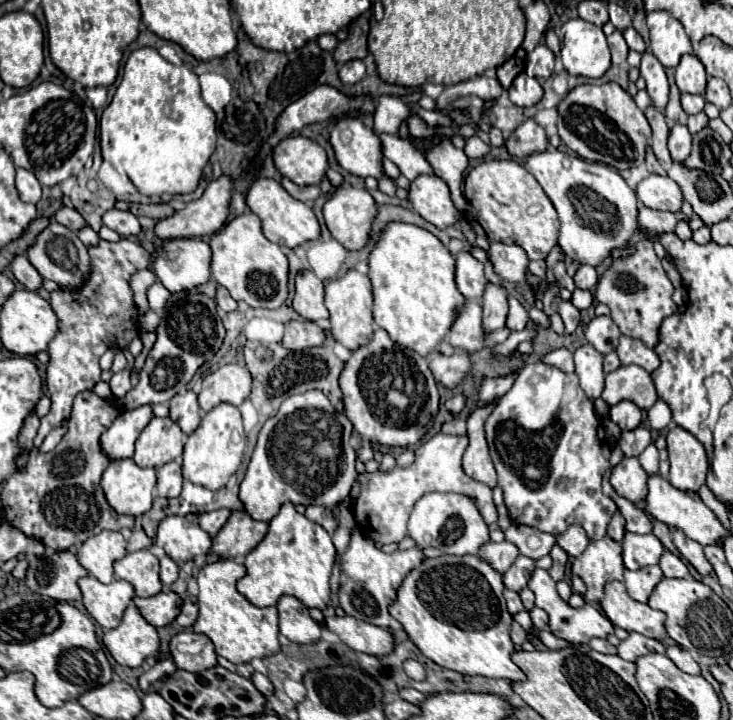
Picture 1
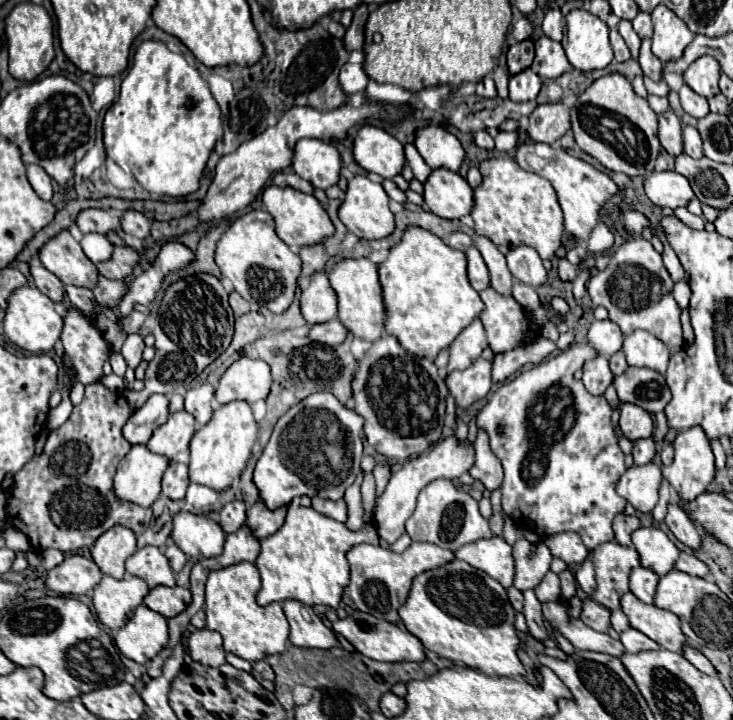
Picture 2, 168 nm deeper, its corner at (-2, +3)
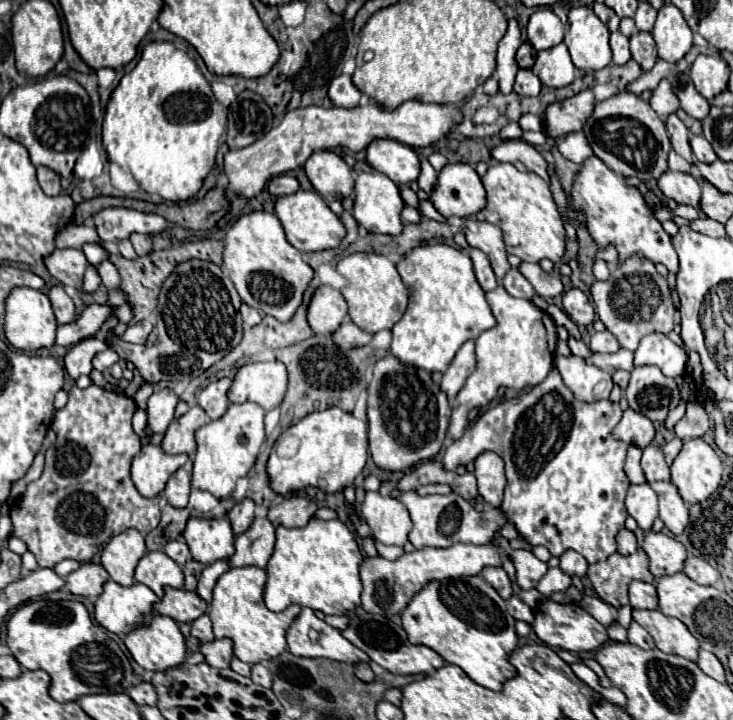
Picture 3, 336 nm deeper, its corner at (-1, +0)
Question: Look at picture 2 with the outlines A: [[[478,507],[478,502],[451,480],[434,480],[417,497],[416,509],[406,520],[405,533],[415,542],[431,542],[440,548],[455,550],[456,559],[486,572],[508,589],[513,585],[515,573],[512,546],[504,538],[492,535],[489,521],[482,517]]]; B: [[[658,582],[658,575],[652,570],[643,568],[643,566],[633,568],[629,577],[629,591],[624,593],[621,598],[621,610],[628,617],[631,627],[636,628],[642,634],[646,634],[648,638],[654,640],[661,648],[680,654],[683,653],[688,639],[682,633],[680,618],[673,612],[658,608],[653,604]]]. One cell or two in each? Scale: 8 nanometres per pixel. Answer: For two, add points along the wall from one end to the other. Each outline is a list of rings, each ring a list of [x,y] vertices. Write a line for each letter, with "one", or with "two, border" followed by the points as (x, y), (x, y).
A: two, border (492, 536), (476, 539), (455, 550)
B: two, border (628, 591), (631, 591), (646, 603), (652, 603)

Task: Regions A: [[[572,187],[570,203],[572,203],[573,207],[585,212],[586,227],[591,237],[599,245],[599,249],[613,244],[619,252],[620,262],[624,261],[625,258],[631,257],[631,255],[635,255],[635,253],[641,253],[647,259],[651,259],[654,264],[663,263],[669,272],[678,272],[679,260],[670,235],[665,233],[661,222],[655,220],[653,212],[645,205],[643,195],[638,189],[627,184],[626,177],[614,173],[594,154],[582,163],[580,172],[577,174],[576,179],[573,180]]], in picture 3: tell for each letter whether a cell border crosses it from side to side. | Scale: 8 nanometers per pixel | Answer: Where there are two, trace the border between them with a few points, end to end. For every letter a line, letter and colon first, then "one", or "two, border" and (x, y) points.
A: one

